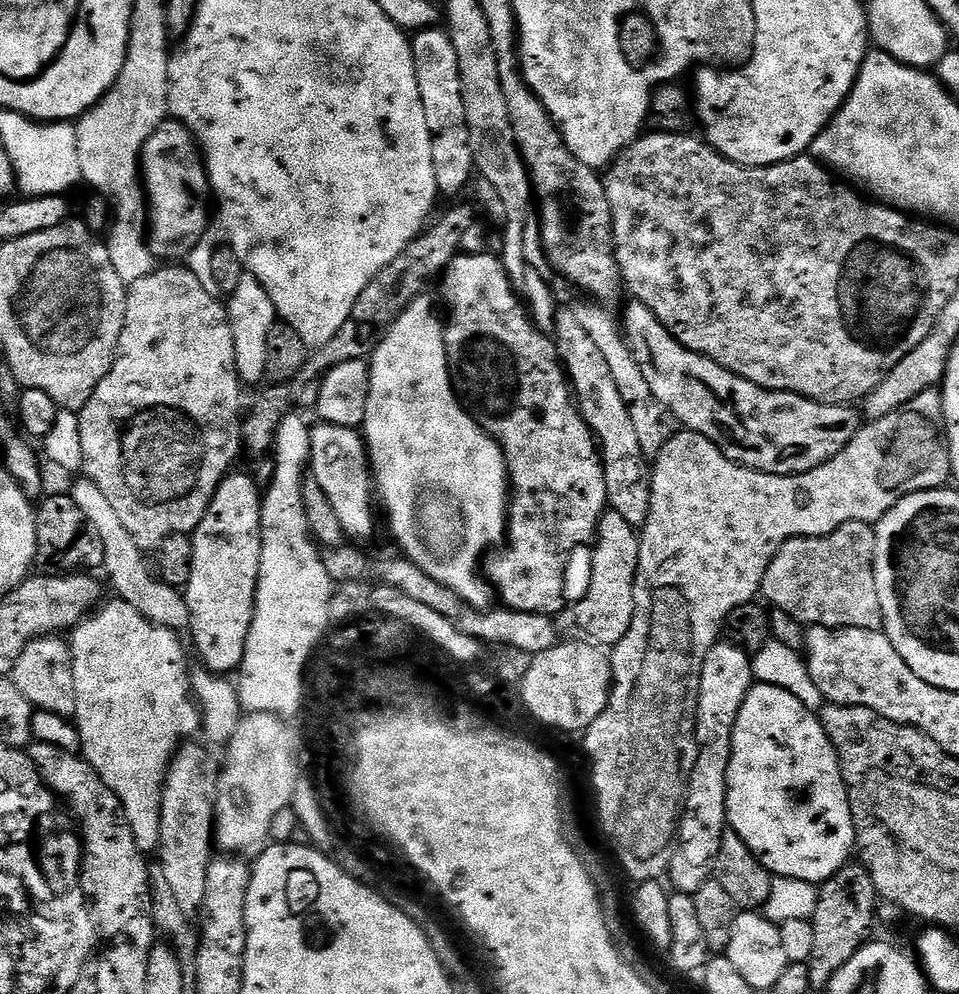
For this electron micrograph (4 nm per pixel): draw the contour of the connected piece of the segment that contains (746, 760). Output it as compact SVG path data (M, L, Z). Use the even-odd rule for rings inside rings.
M759 682L753 683L752 688L746 694L742 702L742 710L738 710L738 718L734 722L734 734L732 735L732 753L730 754L730 766L726 774L726 810L728 811L728 828L750 846L750 850L766 866L773 877L785 876L802 882L810 882L814 885L821 885L825 880L831 878L845 864L849 863L851 854L856 848L856 831L852 821L852 811L848 801L848 785L844 782L844 775L840 769L840 759L822 726L819 715L812 712L790 690L782 690L778 686L770 686Z

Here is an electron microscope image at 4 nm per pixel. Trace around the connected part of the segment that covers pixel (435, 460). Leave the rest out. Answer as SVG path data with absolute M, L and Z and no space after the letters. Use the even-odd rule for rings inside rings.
M421 294L402 310L400 316L397 316L396 320L389 326L388 331L380 337L376 351L370 357L370 390L368 391L366 418L362 425L362 435L368 449L368 463L374 488L378 493L379 503L380 500L384 503L384 512L388 515L388 528L392 531L397 546L400 547L397 549L410 562L414 562L414 566L418 566L418 570L424 570L426 574L430 574L430 578L434 578L434 582L449 588L455 596L465 600L472 608L484 610L493 603L491 600L492 596L494 600L494 589L491 583L481 573L480 577L476 571L479 568L481 571L482 561L485 559L486 553L503 545L506 540L506 529L510 524L508 464L504 460L504 451L500 449L496 439L478 423L476 417L465 407L452 383L452 369L448 367L448 351L444 341L444 325L445 321L442 319L441 313L440 316L436 313L431 298L428 297L428 294Z

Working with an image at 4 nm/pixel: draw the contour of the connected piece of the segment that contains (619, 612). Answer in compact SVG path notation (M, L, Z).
M605 511L596 527L592 552L592 573L588 576L588 589L576 604L576 624L589 641L600 646L614 646L626 634L634 618L634 582L638 570L640 538L637 529L622 514Z

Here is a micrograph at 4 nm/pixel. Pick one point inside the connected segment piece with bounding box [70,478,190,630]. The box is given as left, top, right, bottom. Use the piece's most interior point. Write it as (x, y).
(159, 602)

